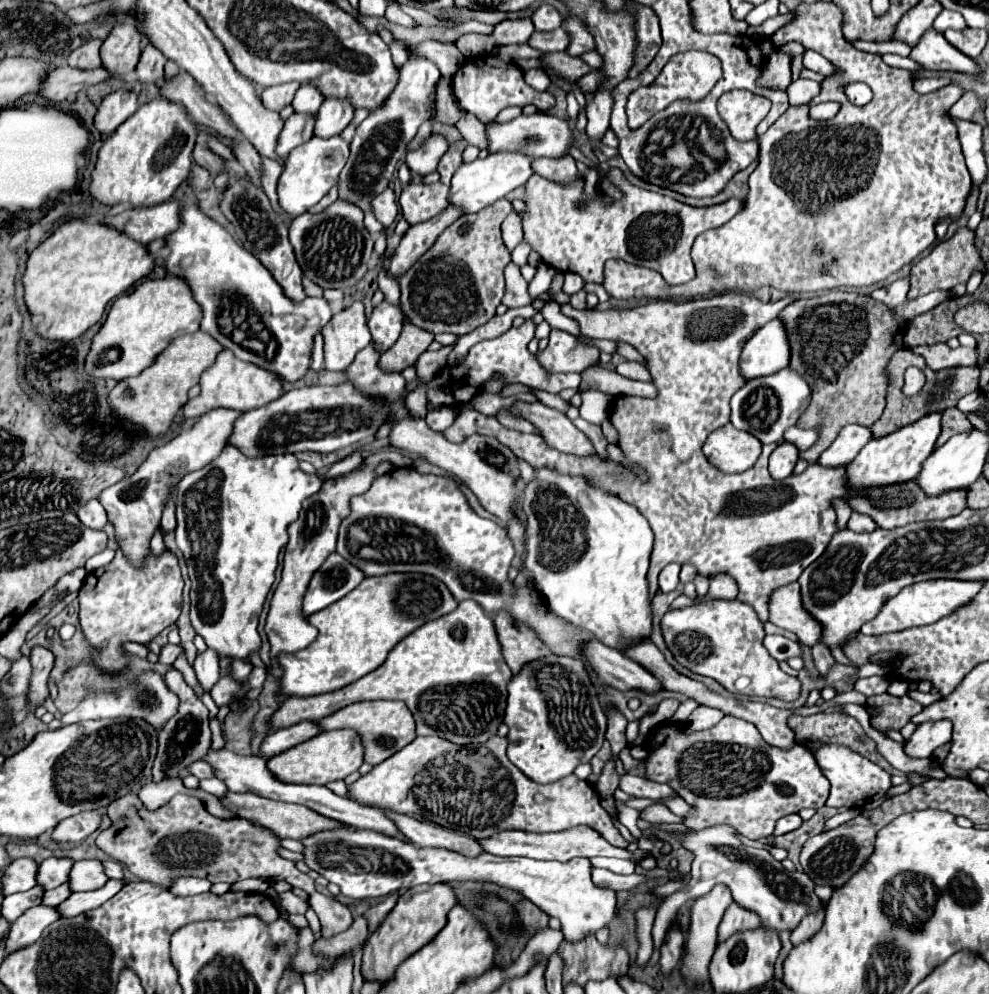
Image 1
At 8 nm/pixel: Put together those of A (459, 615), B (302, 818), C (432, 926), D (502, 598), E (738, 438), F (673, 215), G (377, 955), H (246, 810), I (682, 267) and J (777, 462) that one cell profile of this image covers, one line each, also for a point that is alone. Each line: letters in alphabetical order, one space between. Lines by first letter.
A
B H
C G
D
E
F I
J

